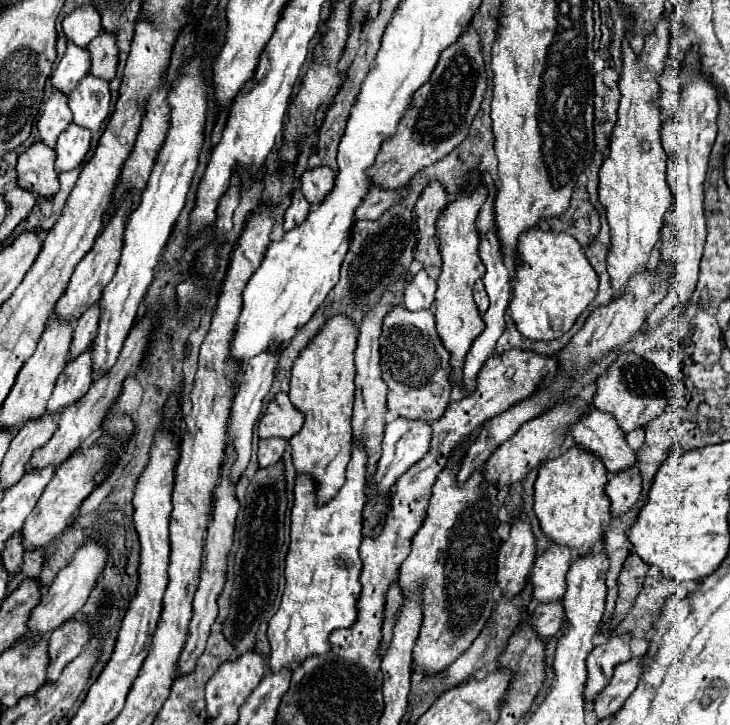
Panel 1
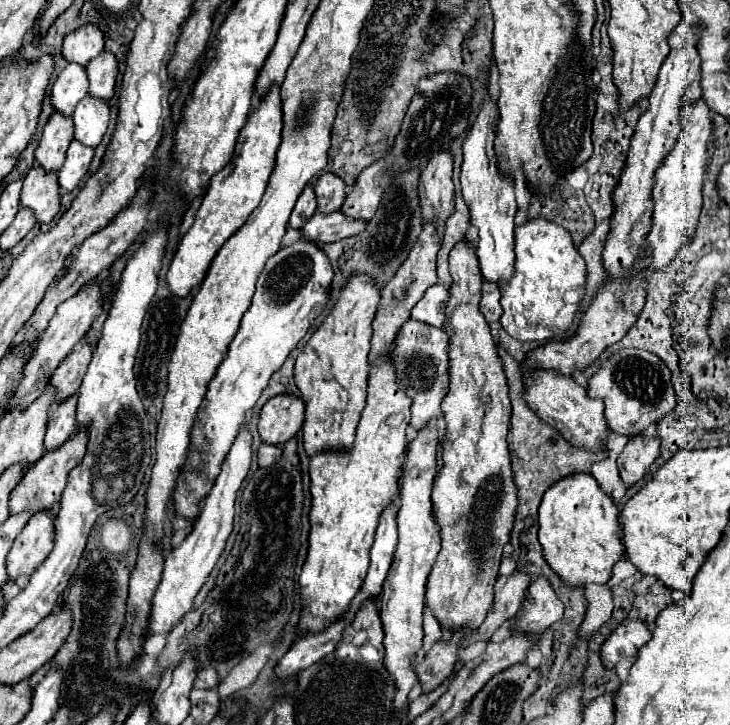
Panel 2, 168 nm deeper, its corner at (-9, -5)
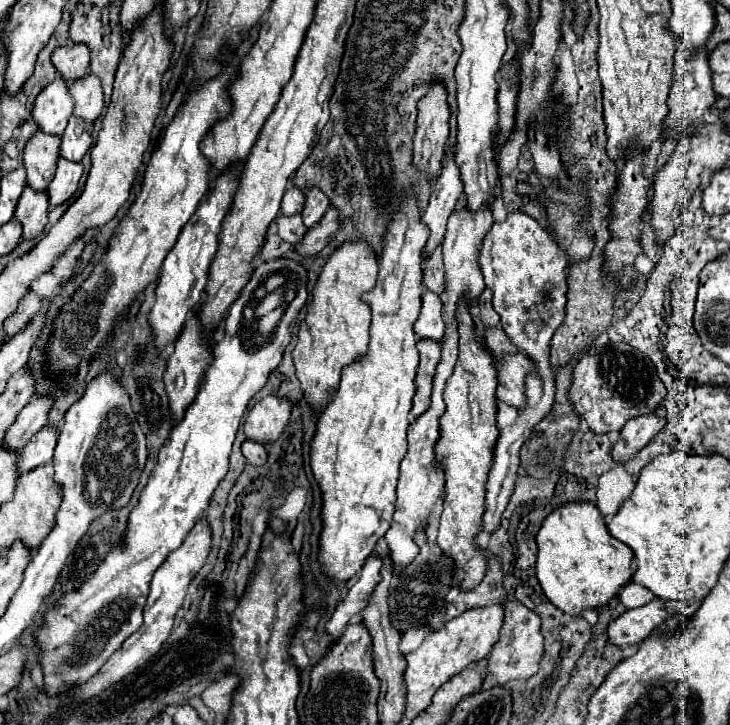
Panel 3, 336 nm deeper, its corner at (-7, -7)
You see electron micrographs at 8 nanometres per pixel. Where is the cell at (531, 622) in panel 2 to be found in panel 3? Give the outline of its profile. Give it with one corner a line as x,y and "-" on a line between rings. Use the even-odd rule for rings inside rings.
508,600
504,606
504,624
500,628
500,640
492,648
488,656
488,668
484,674
484,680
494,680
496,686
506,686
510,680
530,678
538,672
538,662
544,654
544,640
540,634
540,618
532,614
532,610
524,610
520,602

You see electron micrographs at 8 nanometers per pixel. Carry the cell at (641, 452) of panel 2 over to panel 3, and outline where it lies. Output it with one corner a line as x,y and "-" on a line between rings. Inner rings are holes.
656,412
628,420
620,430
618,442
612,446
612,458
616,458
618,464
630,460
640,448
644,448
656,436
660,428
664,428
664,424
666,418
656,416

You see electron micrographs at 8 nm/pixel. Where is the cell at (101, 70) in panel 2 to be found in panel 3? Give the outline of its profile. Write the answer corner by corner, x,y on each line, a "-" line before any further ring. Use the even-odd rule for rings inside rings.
88,74
68,86
68,92
74,100
74,110
72,116
80,118
86,124
92,124
100,114
104,106
104,96
102,96
102,86
100,78
94,74

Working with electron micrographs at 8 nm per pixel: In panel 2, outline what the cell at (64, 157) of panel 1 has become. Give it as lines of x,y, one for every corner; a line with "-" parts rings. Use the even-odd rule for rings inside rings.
74,140
70,144
70,148
66,152
66,162
64,162
62,170
58,170
58,182
64,192
70,192
80,184
80,180
88,172
92,156
94,156
94,148
82,144
78,140

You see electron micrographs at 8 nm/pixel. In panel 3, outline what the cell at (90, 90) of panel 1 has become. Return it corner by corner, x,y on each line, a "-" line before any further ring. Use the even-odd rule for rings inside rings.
70,118
66,130
60,136
60,156
72,162
80,162
86,150
92,146
92,134
88,132
90,126
78,122
78,118

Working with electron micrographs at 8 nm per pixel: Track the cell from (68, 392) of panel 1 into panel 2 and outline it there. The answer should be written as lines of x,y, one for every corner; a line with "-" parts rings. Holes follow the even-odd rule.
78,394
62,400
50,420
48,420
48,432
46,432
46,440
44,440
44,446
48,450
52,448
58,448
66,438
70,438
74,432
76,432
76,406
78,406

